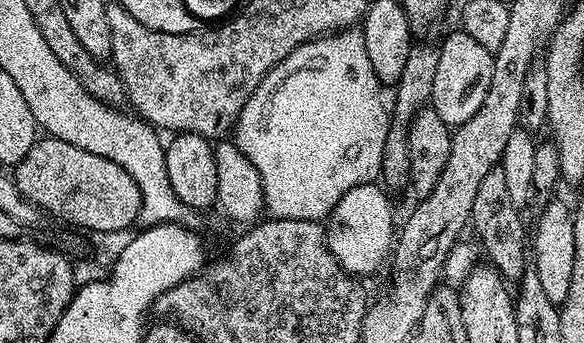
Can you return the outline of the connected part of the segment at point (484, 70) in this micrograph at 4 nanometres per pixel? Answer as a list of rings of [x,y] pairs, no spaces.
[[[461,30],[450,32],[446,41],[441,41],[438,49],[440,63],[436,66],[436,78],[432,82],[432,94],[429,107],[444,118],[444,122],[457,126],[468,122],[488,95],[488,86],[492,86],[492,70],[494,69],[494,52],[489,48],[480,46],[476,38]]]

